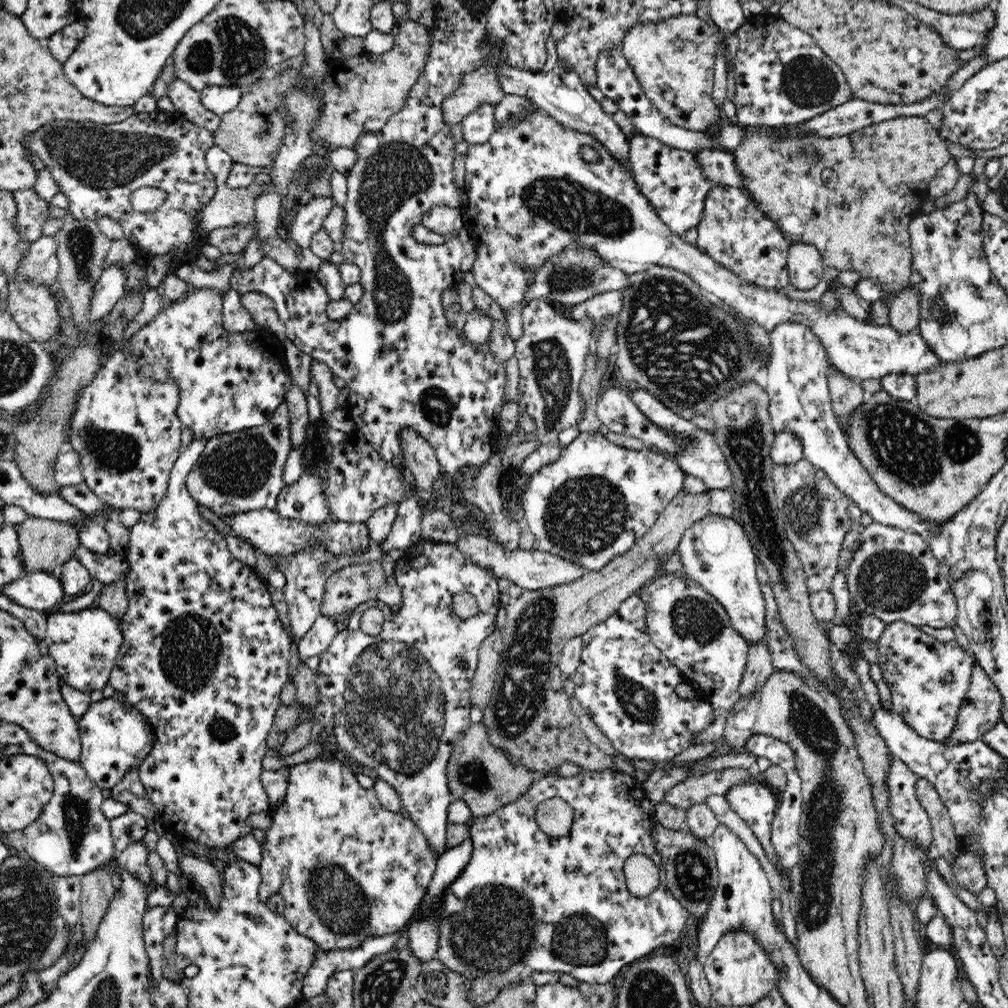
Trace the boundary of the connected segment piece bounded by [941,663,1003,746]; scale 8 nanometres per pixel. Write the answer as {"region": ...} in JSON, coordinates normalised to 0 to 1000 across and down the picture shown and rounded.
{"region":[[[968,658],[947,721],[934,737],[937,740],[948,740],[972,733],[976,726],[992,715],[994,697],[987,679]]]}

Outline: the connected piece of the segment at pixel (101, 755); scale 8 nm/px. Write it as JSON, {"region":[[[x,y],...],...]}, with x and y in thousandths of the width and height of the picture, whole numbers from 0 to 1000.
{"region":[[[112,691],[90,695],[83,708],[74,710],[80,734],[80,758],[87,770],[100,782],[110,783],[125,765],[138,760],[153,738],[148,716],[129,696],[121,698]]]}

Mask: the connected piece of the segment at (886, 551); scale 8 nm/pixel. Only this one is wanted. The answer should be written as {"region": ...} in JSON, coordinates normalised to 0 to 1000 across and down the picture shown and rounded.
{"region":[[[866,518],[852,531],[849,549],[840,571],[842,589],[851,599],[853,609],[865,609],[879,618],[896,616],[911,623],[923,621],[947,624],[950,620],[950,600],[944,582],[934,568],[931,557],[910,530]]]}

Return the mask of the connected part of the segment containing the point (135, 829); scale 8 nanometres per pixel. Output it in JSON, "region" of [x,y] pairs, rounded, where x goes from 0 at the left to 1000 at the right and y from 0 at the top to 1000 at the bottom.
{"region":[[[133,805],[108,813],[113,832],[113,843],[121,845],[130,835],[141,833],[149,822],[149,813]]]}

